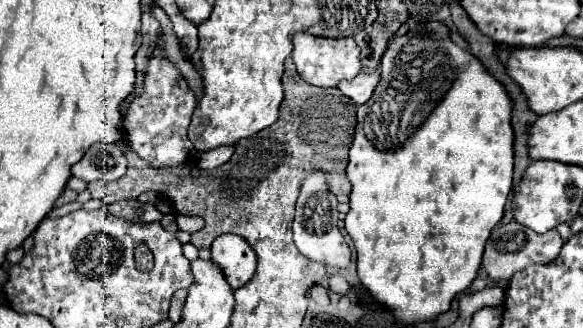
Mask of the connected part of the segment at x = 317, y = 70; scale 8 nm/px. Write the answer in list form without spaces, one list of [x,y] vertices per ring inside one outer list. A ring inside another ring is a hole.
[[[297,33],[293,37],[293,61],[303,81],[317,85],[317,87],[335,87],[343,79],[353,79],[361,71],[361,59],[359,59],[359,47],[351,37],[343,39],[329,39],[329,37],[317,37],[311,33]]]

